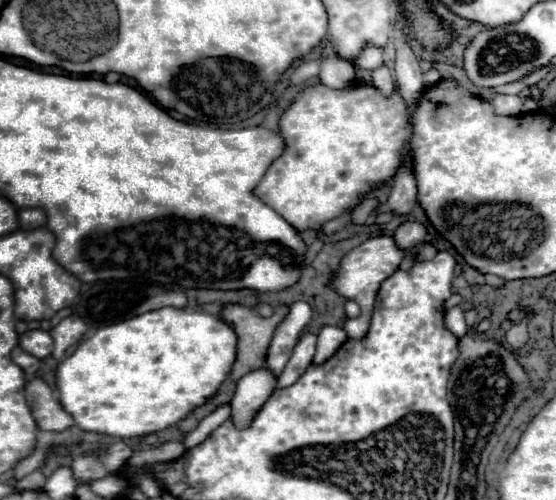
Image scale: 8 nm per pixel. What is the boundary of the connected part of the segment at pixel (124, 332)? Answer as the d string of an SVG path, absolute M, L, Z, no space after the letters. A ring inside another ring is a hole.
M162 307L162 309L156 309L156 311L148 311L144 315L138 315L138 317L120 321L120 323L114 323L114 325L100 327L92 337L88 337L84 343L80 343L78 349L70 357L66 357L58 365L58 369L56 369L56 387L58 387L58 393L60 393L60 405L64 405L64 411L68 411L74 417L76 425L82 431L92 431L92 433L96 431L96 433L112 435L112 437L120 437L120 439L144 437L144 435L162 431L162 429L166 429L170 425L176 425L188 413L192 413L198 405L202 405L208 397L212 397L218 391L220 383L230 373L234 359L236 359L236 333L234 333L234 329L230 325L226 325L224 321L220 321L216 315L208 315L208 313L202 313L202 311Z

